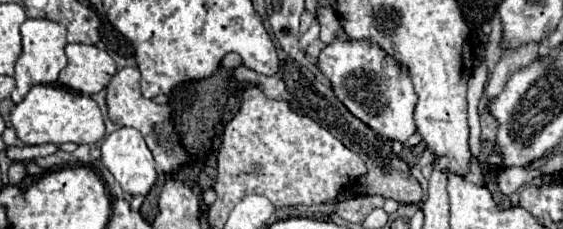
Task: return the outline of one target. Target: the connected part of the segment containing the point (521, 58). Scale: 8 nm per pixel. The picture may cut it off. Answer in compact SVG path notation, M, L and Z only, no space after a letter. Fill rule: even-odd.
M527 45L527 47L515 49L515 51L507 51L501 57L501 61L497 63L497 67L489 79L489 85L487 85L487 107L485 107L485 111L489 111L491 101L503 91L509 75L517 69L531 65L535 59L537 59L537 45Z

